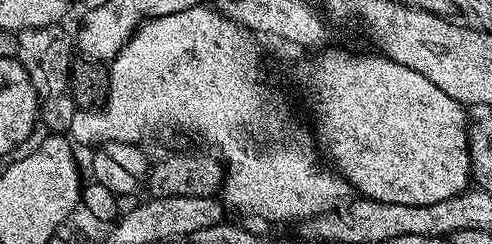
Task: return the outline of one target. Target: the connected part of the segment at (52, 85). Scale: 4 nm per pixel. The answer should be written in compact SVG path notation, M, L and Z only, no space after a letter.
M47 25L37 29L22 29L16 34L16 57L30 75L30 83L36 92L39 124L45 125L48 131L56 135L68 133L70 123L78 111L68 82L68 72L71 71L74 60L72 41L62 30L63 28Z

